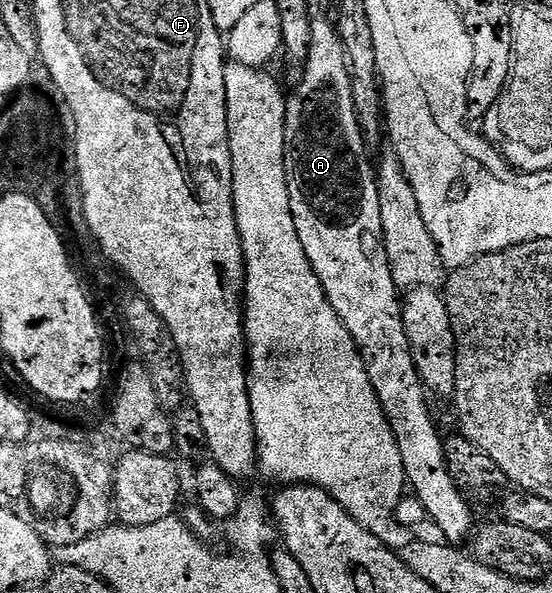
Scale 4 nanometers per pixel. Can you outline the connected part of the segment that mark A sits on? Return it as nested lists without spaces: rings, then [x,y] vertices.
[[[313,19],[309,54],[302,63],[302,69],[304,73],[301,74],[296,89],[287,97],[284,139],[286,182],[290,190],[290,210],[294,214],[294,230],[298,230],[298,242],[302,242],[306,258],[310,258],[310,266],[317,268],[318,282],[322,282],[330,306],[334,306],[338,318],[360,349],[372,388],[378,394],[392,433],[396,435],[407,487],[421,500],[427,519],[436,523],[437,530],[445,536],[443,539],[452,546],[463,545],[464,536],[466,540],[474,532],[472,508],[468,505],[468,496],[456,484],[447,468],[444,440],[436,433],[436,424],[432,421],[432,412],[427,404],[430,396],[420,380],[410,342],[407,340],[403,326],[402,296],[391,277],[390,262],[384,245],[379,190],[376,185],[377,169],[374,160],[368,157],[370,145],[364,140],[362,126],[359,125],[348,57],[345,56],[337,25],[331,19]]]

